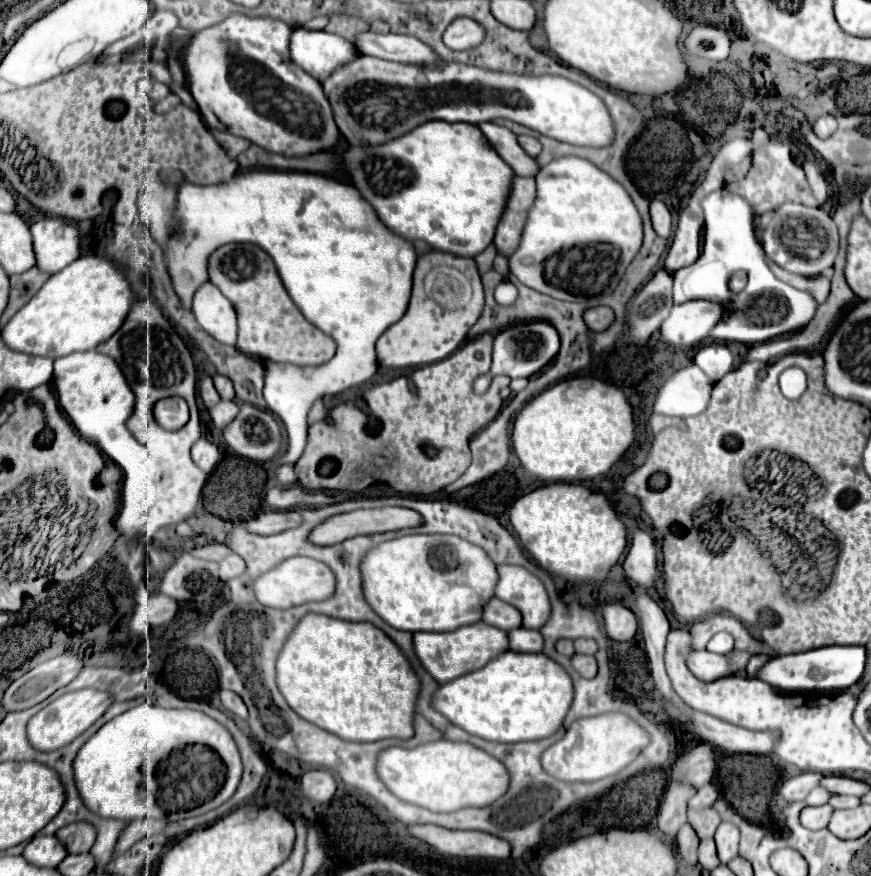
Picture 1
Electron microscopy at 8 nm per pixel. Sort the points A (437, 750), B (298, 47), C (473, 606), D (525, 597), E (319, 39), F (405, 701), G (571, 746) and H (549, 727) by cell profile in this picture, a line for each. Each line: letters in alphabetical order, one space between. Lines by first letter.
A
B E
C
D
F
G
H

